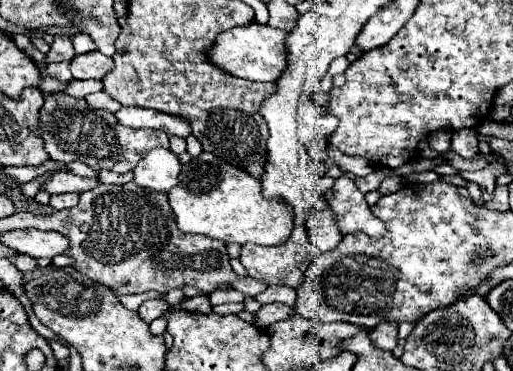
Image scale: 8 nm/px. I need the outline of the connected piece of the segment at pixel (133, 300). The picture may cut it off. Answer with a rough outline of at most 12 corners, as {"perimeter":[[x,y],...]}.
{"perimeter":[[153,291],[143,294],[120,295],[119,301],[128,309],[137,311],[148,299],[162,299],[165,294]]}

